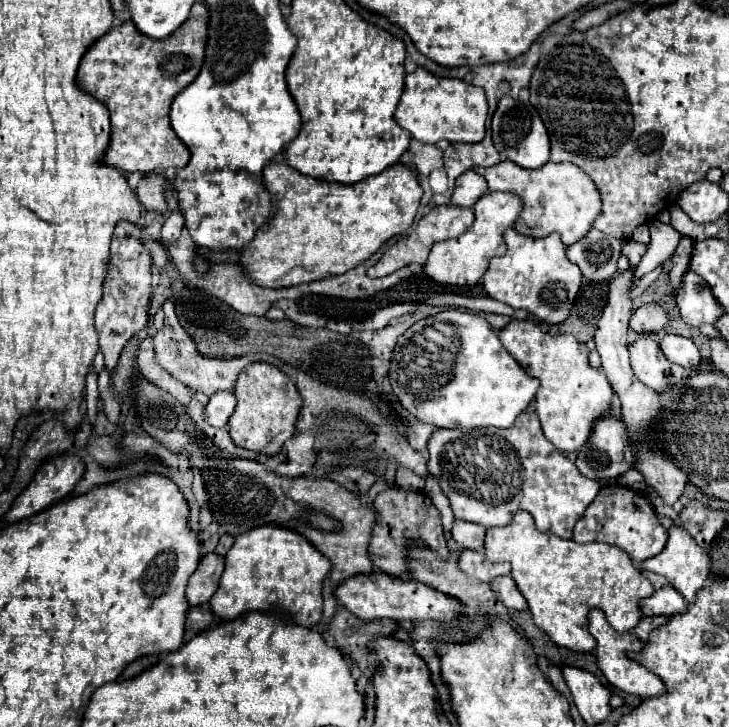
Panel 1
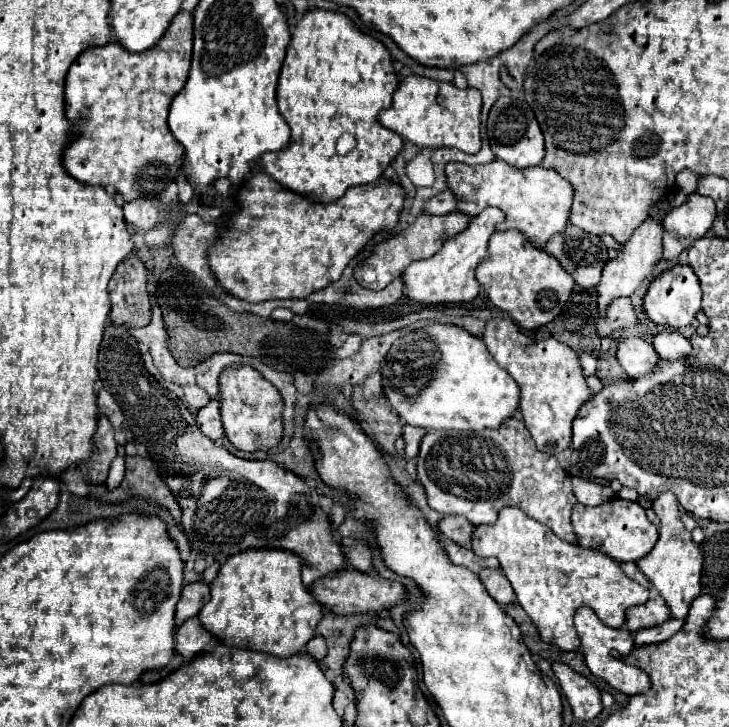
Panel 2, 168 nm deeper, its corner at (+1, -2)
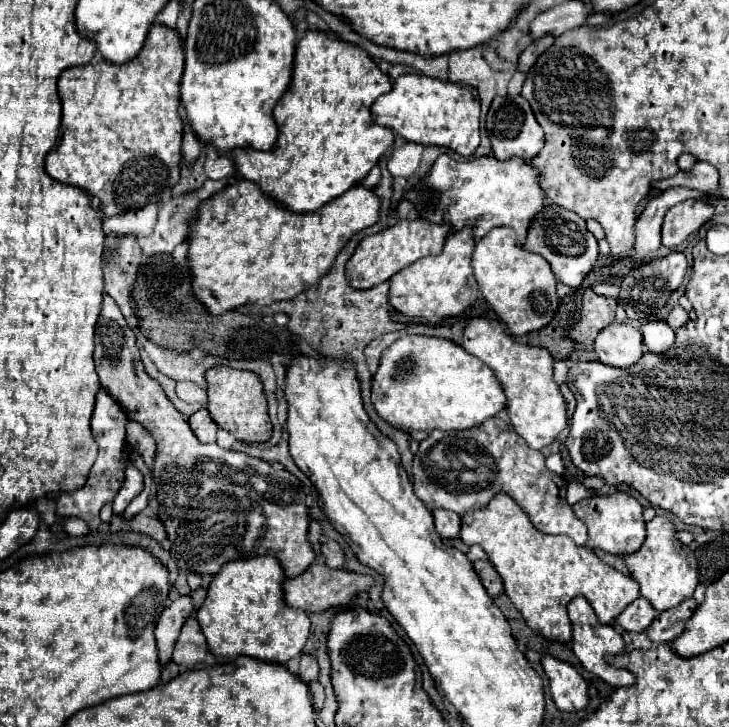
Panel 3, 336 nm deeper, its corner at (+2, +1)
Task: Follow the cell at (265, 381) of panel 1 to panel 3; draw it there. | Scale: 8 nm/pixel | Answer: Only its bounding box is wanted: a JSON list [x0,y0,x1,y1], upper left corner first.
[206,367,272,443]

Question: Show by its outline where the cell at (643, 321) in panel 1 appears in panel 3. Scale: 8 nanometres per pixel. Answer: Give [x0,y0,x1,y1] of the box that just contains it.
[568,289,618,349]

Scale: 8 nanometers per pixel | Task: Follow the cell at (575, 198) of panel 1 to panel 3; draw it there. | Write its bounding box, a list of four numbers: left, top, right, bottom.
[404,155,546,245]

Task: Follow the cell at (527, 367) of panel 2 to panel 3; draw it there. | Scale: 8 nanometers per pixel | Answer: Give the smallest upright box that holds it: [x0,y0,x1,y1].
[460,317,566,449]

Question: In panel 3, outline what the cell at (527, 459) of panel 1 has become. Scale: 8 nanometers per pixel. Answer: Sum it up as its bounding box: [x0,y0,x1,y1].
[414,417,586,545]

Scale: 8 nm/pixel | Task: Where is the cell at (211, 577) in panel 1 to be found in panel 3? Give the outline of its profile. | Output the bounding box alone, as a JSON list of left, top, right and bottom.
[154,595,192,665]

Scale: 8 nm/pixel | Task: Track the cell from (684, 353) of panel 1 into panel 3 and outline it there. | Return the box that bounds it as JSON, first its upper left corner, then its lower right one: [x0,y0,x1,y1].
[640,321,674,353]

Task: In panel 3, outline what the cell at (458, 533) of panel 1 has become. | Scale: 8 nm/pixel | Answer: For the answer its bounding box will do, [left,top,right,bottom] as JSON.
[434,509,460,537]

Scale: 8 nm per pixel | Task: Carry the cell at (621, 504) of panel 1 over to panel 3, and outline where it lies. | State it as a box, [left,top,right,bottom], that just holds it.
[574,493,646,555]

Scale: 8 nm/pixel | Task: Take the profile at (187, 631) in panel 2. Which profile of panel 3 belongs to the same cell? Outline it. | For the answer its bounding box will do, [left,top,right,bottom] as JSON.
[172,617,208,667]

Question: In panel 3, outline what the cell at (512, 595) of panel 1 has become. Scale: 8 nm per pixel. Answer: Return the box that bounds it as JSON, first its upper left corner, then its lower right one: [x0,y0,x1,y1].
[474,561,504,597]

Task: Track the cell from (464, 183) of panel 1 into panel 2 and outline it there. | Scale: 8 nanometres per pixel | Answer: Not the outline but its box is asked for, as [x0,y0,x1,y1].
[425,190,459,214]

